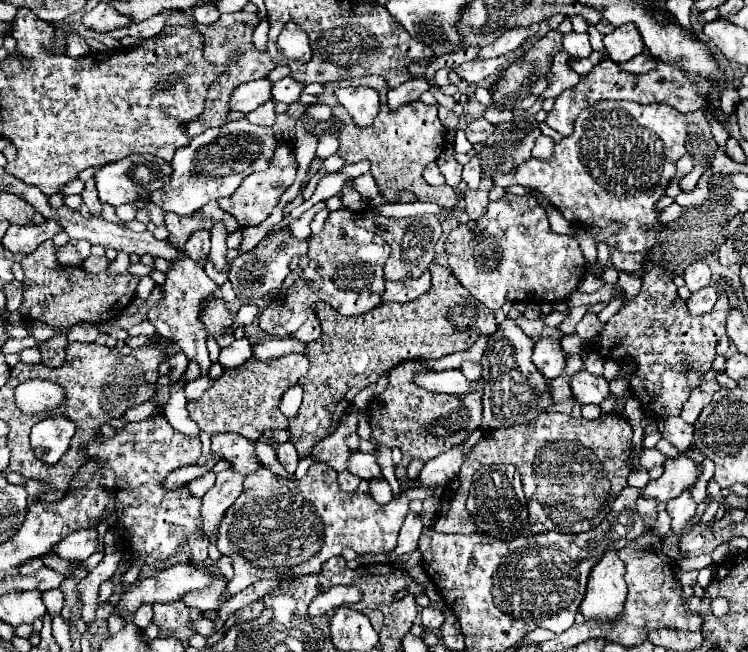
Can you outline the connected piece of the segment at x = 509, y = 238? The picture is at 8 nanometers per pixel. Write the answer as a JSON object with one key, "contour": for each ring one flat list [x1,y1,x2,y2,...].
{"contour":[[505,194,497,202,489,202,487,212,469,224,461,224,449,232,445,252,451,272,457,280,489,310,499,310,505,302,563,302,573,294,587,274,587,262,575,238,555,234,549,226,547,214,533,196]]}

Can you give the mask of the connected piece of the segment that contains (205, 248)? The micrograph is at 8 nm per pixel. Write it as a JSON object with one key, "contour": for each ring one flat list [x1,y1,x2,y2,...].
{"contour":[[199,230,199,232,195,232,195,236,191,236,191,240,185,244,185,254,193,260,193,262,197,262,197,264,201,264,201,266,205,266,207,264,207,256,209,256,209,246,211,246,211,242,209,242,209,238,211,238,211,234,207,232,207,230]]}

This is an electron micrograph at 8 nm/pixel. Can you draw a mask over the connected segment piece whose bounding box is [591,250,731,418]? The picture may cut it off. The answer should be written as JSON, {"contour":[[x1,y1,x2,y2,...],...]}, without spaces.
{"contour":[[613,252,615,268,629,268,631,272,641,270,641,292,631,300,623,310,619,310,603,328,601,336,591,344,593,350,599,350,605,358,623,366,633,360,637,364,635,374,629,380,631,394,641,400,643,408,655,412,657,416,679,416,683,404,687,402,691,390,701,382,701,374,711,370,715,358,715,344,725,334,727,314,731,312,727,294,719,294,715,308,699,318,693,318,687,312,683,300,677,298,677,286,673,284,673,274,661,266,645,262,641,252,625,254]]}

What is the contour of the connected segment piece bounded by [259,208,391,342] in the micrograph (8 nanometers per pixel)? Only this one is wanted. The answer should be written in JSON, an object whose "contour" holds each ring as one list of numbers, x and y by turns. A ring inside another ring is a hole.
{"contour":[[347,208,329,214,325,228,317,236,309,236,309,266,281,296,271,300,259,316,259,328,269,336,295,338,309,342,319,338,319,322,311,304,315,300,329,302,343,316,359,316,381,304,383,294,383,264,391,248,373,232,367,232,351,220,353,212]]}

